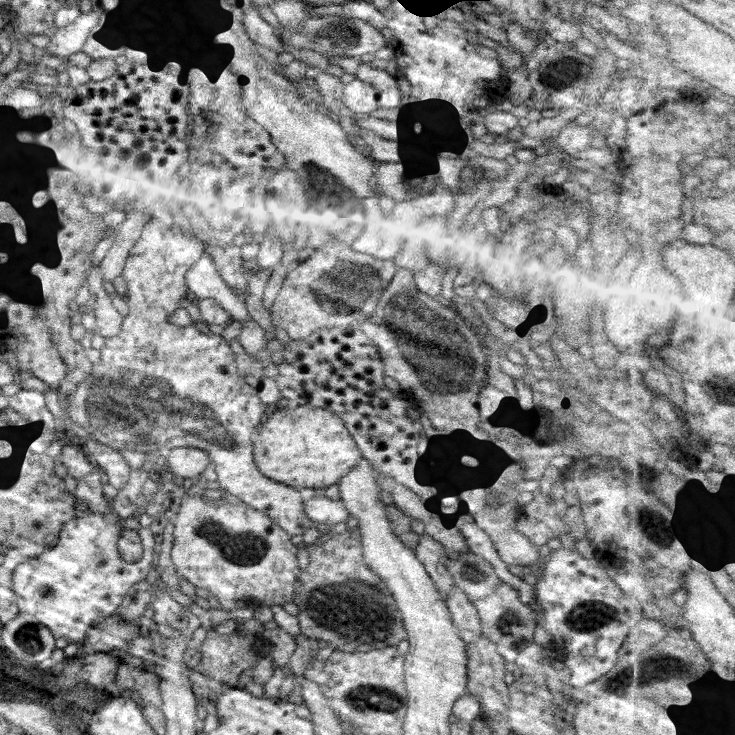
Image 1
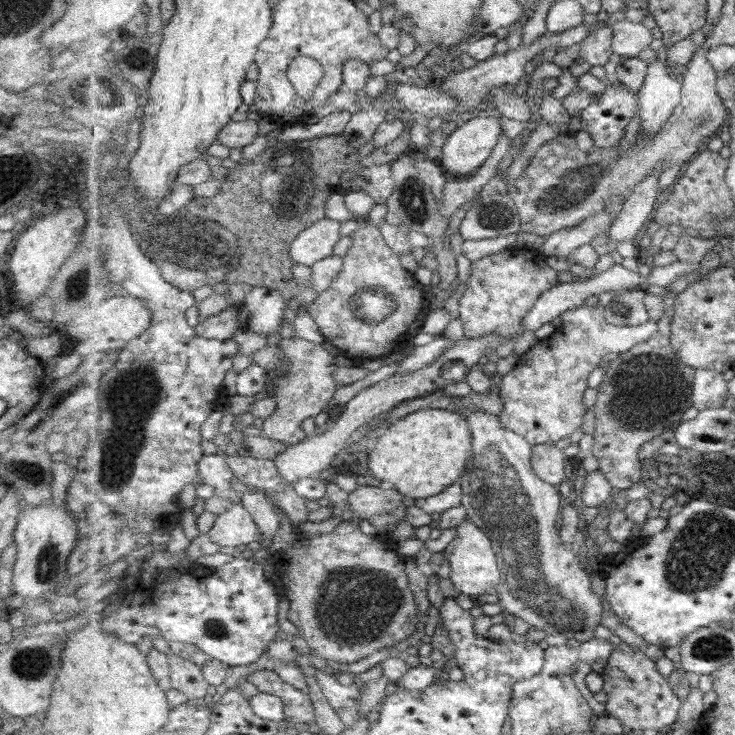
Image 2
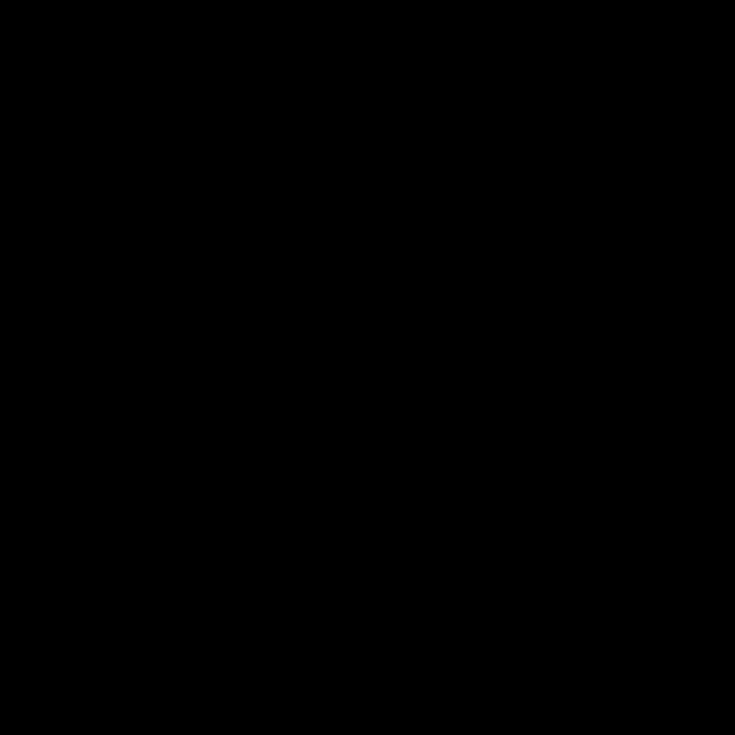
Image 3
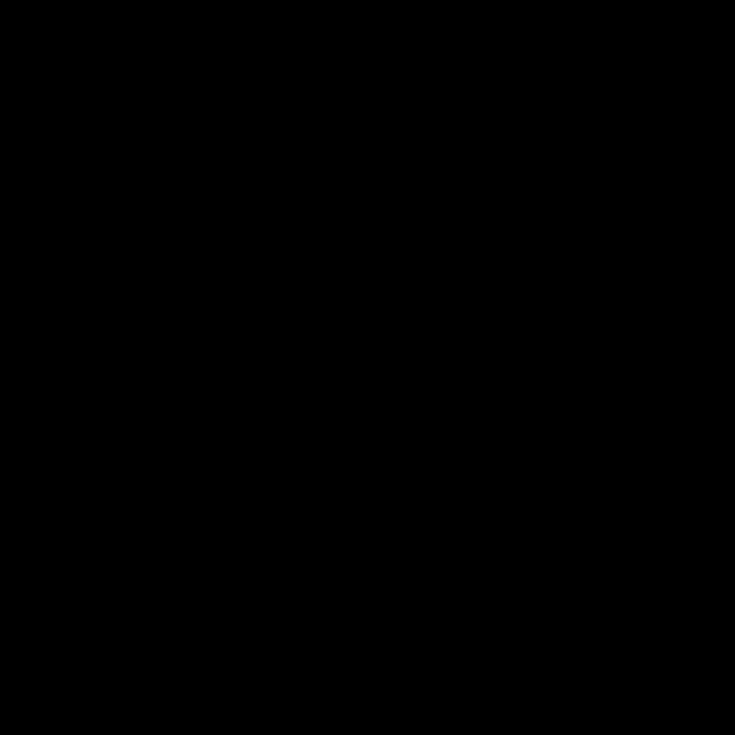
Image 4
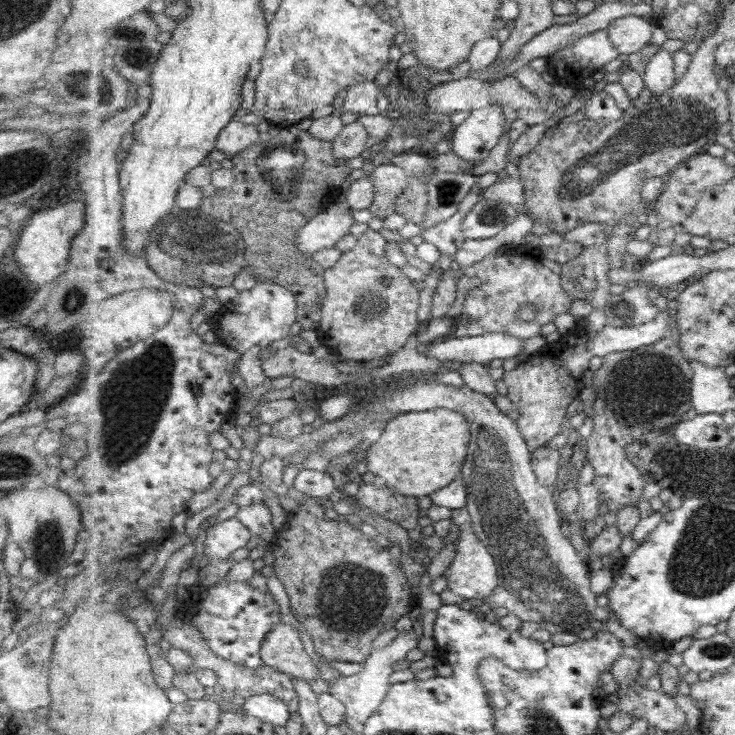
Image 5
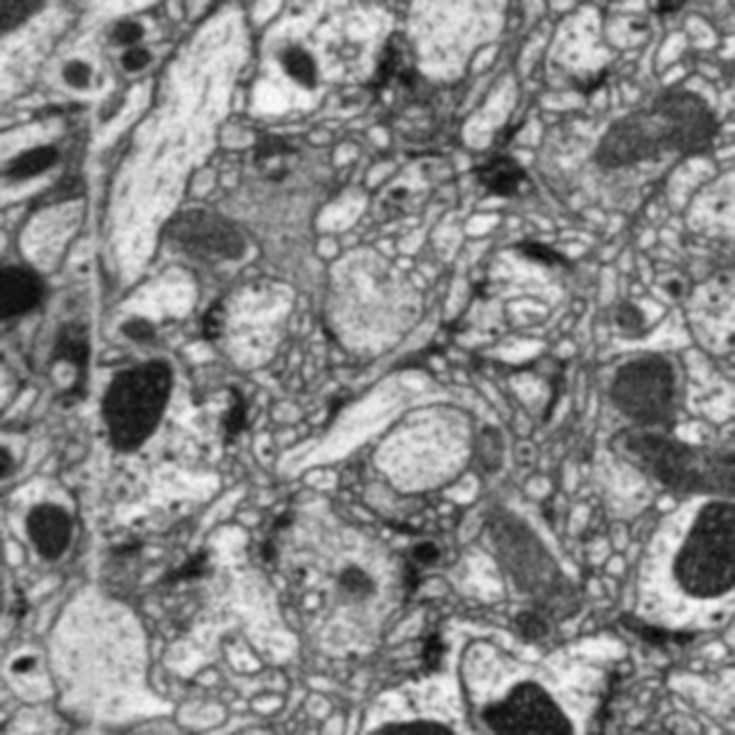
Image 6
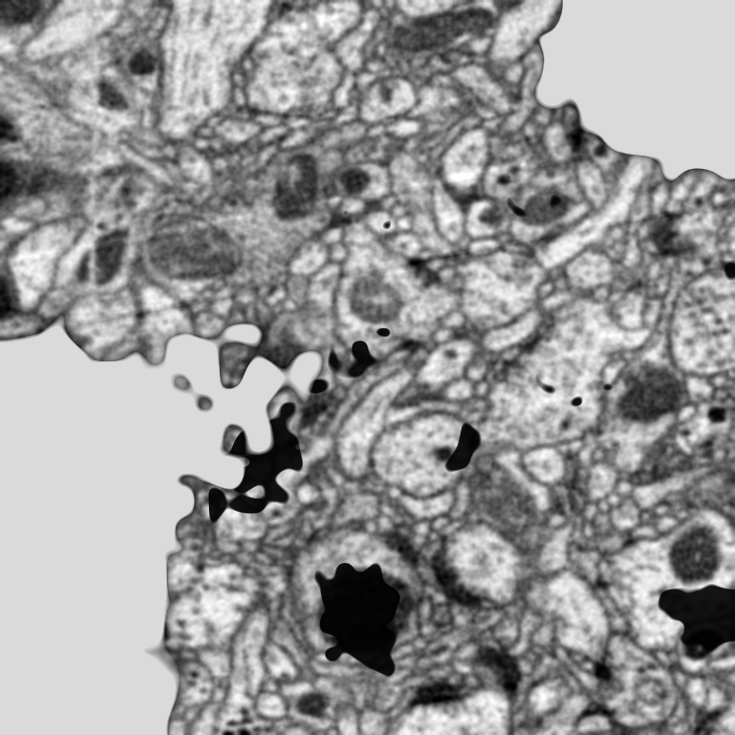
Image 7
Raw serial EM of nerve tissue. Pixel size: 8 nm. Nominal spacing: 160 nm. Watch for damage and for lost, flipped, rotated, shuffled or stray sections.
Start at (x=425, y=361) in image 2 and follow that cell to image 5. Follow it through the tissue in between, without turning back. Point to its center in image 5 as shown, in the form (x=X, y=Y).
(x=479, y=350)

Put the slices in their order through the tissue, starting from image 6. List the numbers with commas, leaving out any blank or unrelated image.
6, 5, 2, 7, 1

